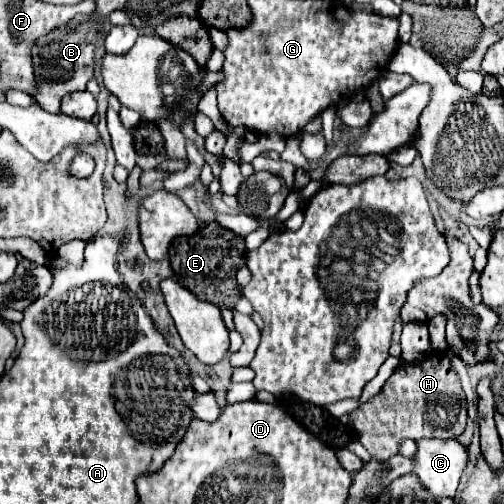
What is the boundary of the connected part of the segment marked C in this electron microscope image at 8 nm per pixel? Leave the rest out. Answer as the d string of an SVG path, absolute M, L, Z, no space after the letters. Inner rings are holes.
M420 439L416 445L416 465L410 473L418 477L422 487L426 487L434 499L454 497L468 463L466 447L456 439Z

